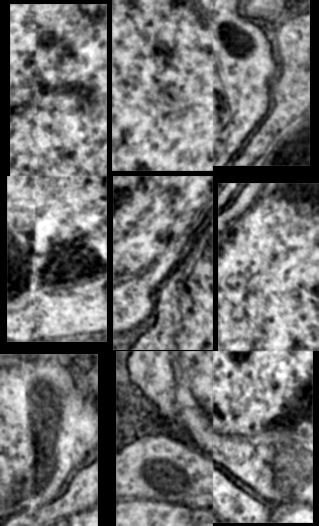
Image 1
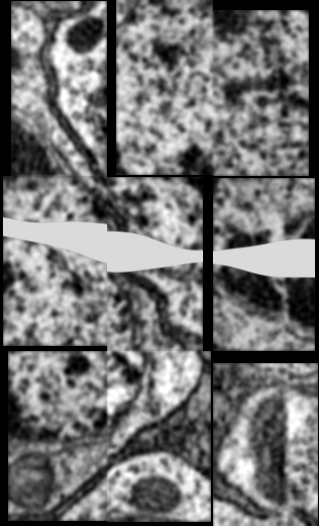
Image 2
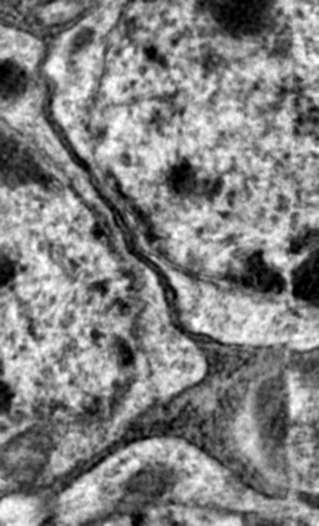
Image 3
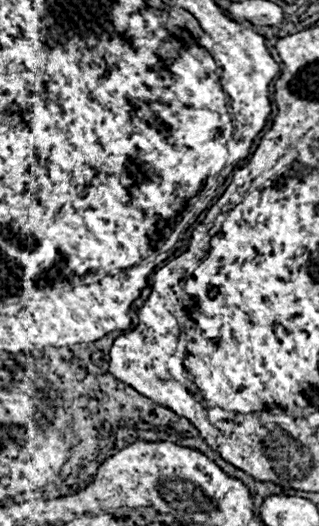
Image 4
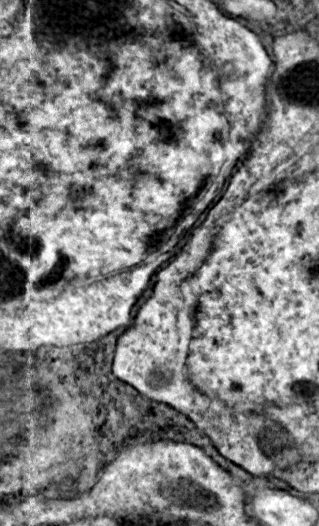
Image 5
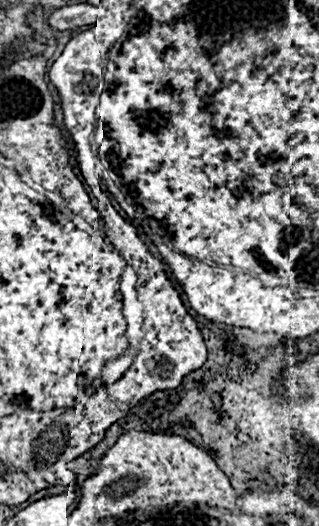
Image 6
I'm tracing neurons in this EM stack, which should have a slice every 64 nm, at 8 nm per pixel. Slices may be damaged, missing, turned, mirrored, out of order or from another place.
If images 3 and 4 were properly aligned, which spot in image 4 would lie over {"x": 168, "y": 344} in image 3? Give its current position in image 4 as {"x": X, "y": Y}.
{"x": 146, "y": 344}

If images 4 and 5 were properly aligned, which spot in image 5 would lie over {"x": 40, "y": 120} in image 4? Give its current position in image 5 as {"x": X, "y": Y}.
{"x": 37, "y": 121}

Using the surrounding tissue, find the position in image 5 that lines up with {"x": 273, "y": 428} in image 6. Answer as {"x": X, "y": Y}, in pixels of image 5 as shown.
{"x": 46, "y": 440}

